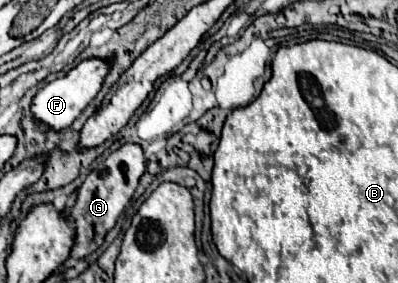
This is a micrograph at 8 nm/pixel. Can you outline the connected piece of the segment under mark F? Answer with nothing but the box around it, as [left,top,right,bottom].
[31,59,109,131]

